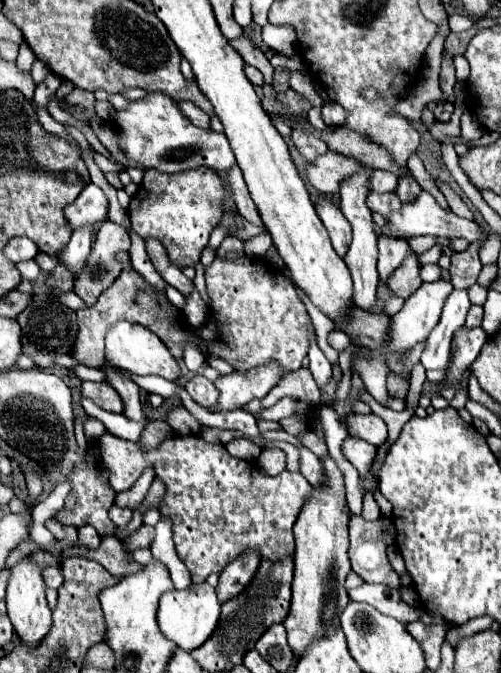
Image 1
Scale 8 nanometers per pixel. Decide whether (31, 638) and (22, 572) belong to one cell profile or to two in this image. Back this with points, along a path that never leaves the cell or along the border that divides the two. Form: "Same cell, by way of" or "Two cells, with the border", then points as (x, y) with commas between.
Same cell, by way of (28, 628)

